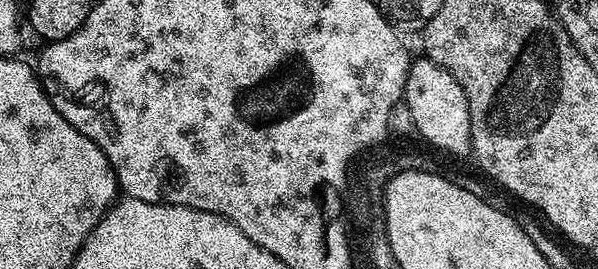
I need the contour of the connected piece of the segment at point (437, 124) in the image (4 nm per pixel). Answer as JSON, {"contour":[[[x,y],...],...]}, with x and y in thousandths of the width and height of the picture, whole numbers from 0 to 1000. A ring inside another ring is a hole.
{"contour":[[[699,208],[684,238],[674,383],[687,416],[687,446],[699,502],[711,509],[731,558],[744,572],[779,572],[788,558],[788,431],[774,327],[734,238]]]}

